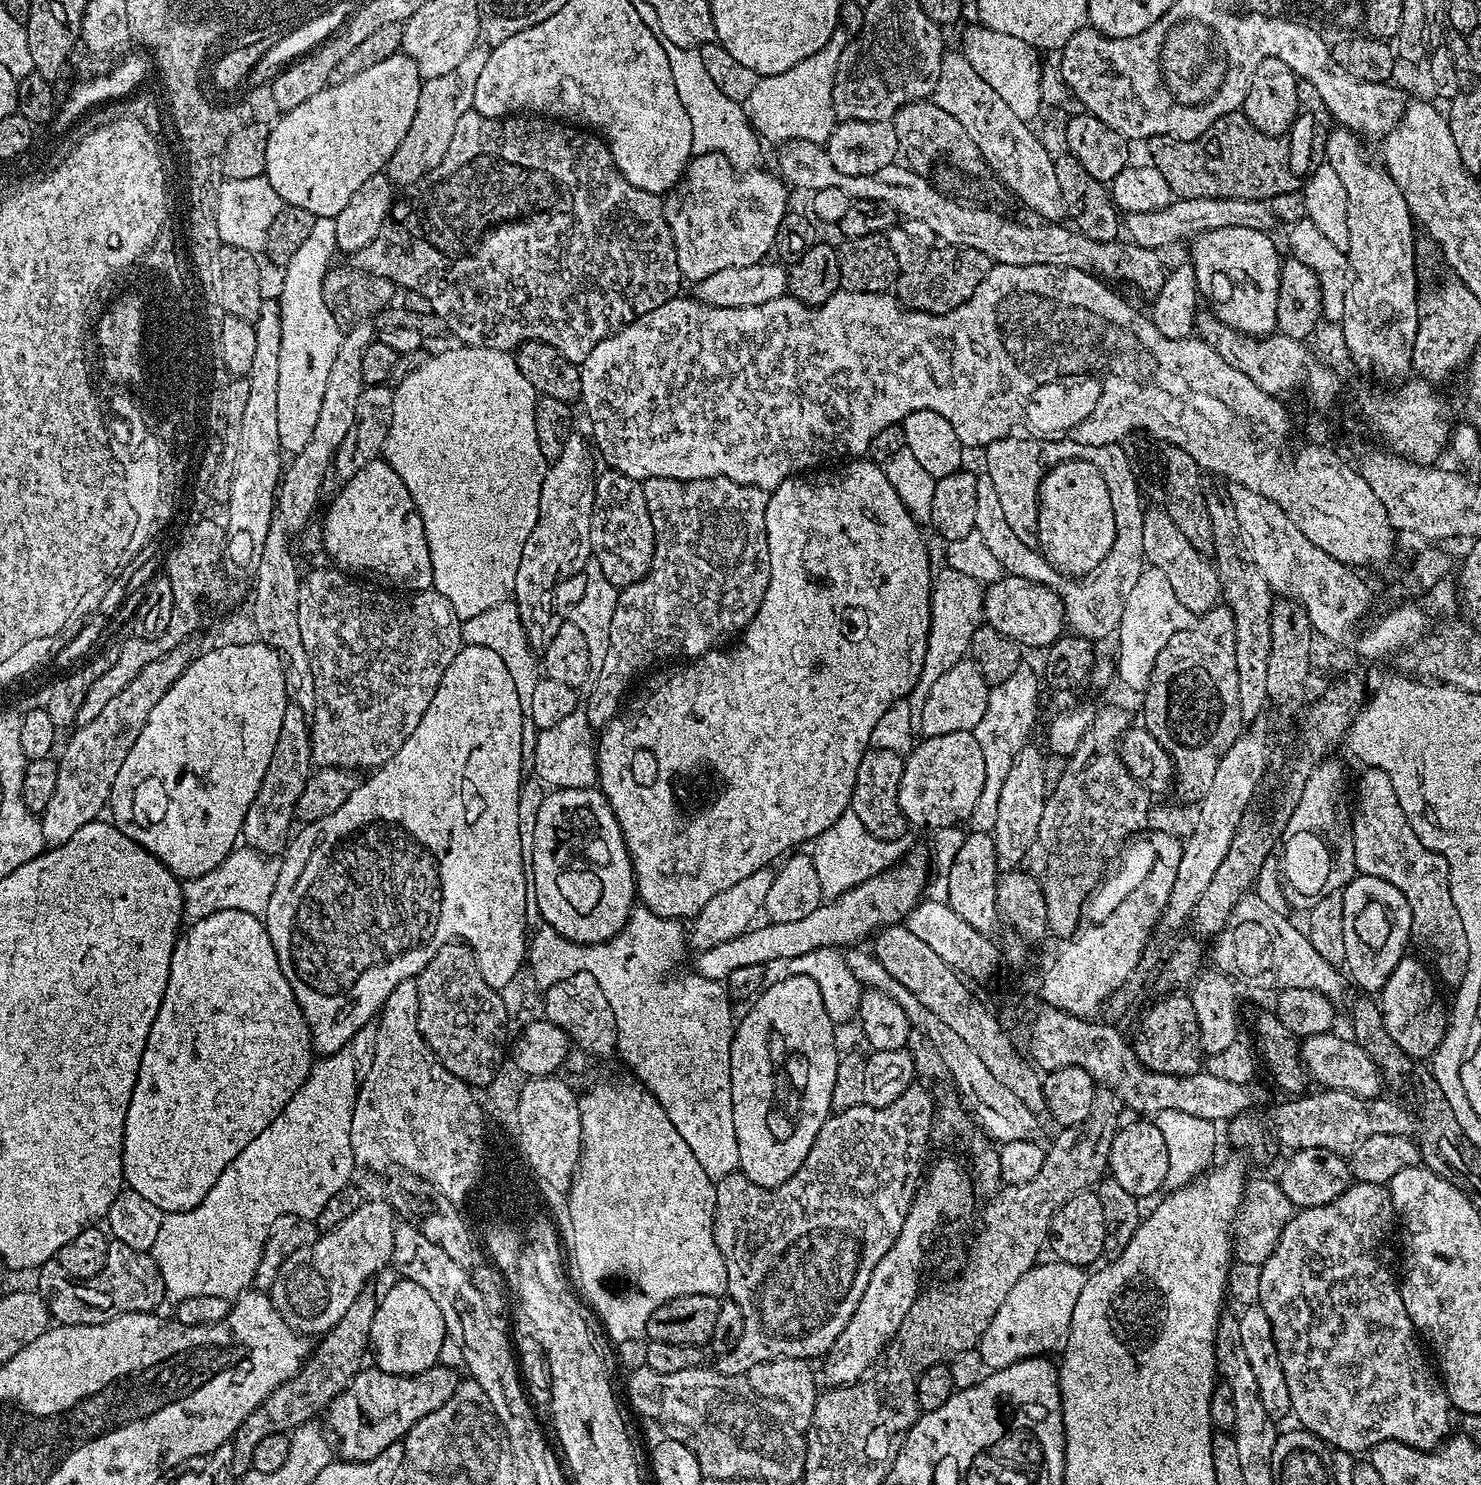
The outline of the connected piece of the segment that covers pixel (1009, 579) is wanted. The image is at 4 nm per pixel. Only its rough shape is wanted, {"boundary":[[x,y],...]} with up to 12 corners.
{"boundary":[[1004,574],[984,588],[991,628],[1024,650],[1066,632],[1058,594]]}

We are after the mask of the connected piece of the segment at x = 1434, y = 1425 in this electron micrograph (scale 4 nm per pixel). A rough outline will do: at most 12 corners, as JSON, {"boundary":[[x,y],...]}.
{"boundary":[[1387,1187],[1286,1222],[1255,1299],[1301,1429],[1425,1450],[1454,1409]]}

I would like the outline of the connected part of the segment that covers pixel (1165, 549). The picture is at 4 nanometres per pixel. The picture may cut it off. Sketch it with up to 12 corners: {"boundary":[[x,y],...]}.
{"boundary":[[1162,510],[1145,511],[1144,555],[1193,614],[1217,607],[1213,561]]}

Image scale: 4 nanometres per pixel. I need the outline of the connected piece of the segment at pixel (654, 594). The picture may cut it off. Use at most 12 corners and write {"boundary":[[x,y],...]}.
{"boundary":[[646,496],[652,569],[619,589],[588,705],[616,719],[655,660],[739,637],[770,582],[768,539],[726,544]]}

